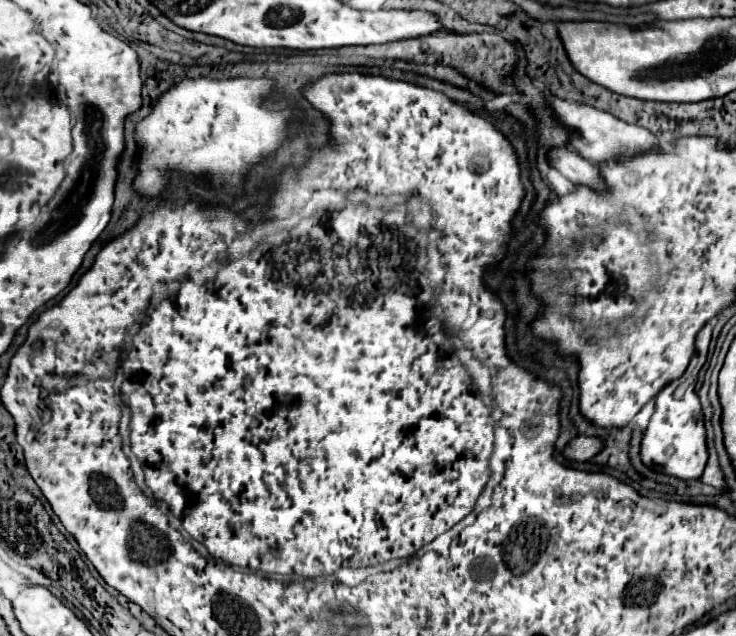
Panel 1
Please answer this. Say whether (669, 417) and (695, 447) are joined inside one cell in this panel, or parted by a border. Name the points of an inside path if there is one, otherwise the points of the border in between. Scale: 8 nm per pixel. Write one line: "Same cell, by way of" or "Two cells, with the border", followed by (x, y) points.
Same cell, by way of (682, 431)

